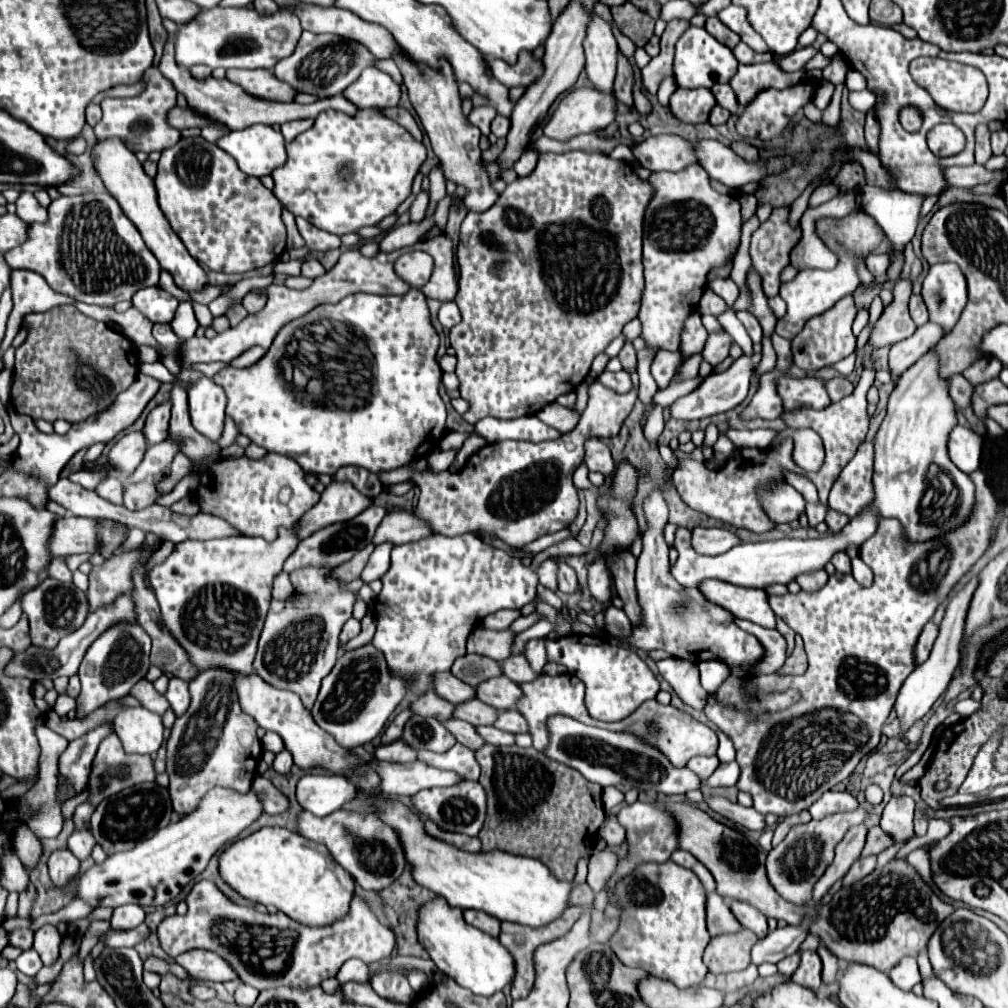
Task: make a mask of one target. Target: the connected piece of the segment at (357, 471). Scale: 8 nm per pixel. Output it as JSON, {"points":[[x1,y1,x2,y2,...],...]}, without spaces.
{"points":[[354,465,340,467,340,471,336,471,334,479,336,481,350,481,366,497,376,497,376,495,382,493,380,479,374,473,370,473,368,469,362,469,362,467,354,467]]}

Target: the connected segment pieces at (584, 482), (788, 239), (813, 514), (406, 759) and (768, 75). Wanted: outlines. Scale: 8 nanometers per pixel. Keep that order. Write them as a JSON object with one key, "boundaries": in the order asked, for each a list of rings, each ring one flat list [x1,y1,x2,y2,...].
{"boundaries":[[[580,463,580,465,576,467,576,471,574,471,574,485,576,485,578,489,594,489,594,487,590,485,590,481,588,481,588,467,584,467,584,463]],[[776,207,776,209,772,209,772,215,768,217,768,221,760,223,760,227,752,233,752,243,750,243,752,267,762,275,762,287,764,287,764,293,768,297,776,297,778,295,780,273,782,273,782,269,786,265,790,265,790,251,794,249,794,245,802,237,802,229,800,227,792,227,790,221,788,221,788,215,790,215,788,207]],[[816,503,816,505,810,505,806,507,806,517,808,517,808,523,810,527,816,527,820,521,824,521,824,515,826,515,828,507,824,507,822,503]],[[402,739,388,743,388,745,380,745,376,749,376,757,380,761,388,761,388,763,410,763,416,761,416,751,412,747,408,747]],[[774,61,756,63,756,65,740,65,738,73,730,79,730,87,736,93,738,107,744,109,744,103,756,95,756,91,764,91,764,87,792,87,792,83,800,83,806,79,804,71,784,73]]]}

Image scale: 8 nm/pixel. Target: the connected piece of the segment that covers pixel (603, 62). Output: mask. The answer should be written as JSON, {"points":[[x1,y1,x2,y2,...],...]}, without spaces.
{"points":[[592,13,592,23,588,23,584,53,586,53,586,73,594,83,594,87,604,93,612,93,616,77,618,45,610,25,596,13]]}

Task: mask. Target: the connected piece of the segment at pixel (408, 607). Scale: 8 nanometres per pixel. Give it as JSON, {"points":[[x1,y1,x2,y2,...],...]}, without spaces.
{"points":[[474,533,456,537,430,535,428,539,416,543,396,545,392,549,390,569,382,577,384,587,374,601,374,617,378,627,372,645,384,653,386,663,394,675,402,675,414,683,410,691,414,697,418,697,424,691,432,689,432,677,436,671,450,671,454,659,466,653,466,639,472,633,476,621,482,621,486,615,500,609,522,609,536,597,536,567,544,559,558,553,580,555,582,551,584,547,576,539,564,539,538,553,530,565,522,565,520,559,490,545]]}

